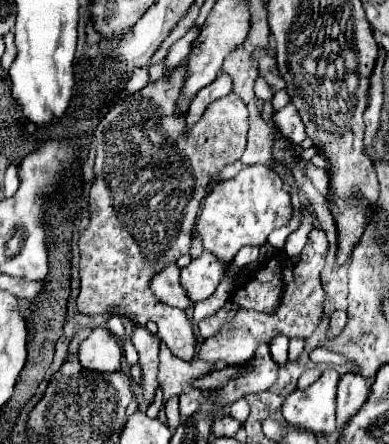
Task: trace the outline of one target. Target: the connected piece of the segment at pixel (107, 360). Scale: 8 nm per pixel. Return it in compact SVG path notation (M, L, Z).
M94 329L86 341L80 343L78 359L84 369L112 373L120 369L120 343L106 329Z

